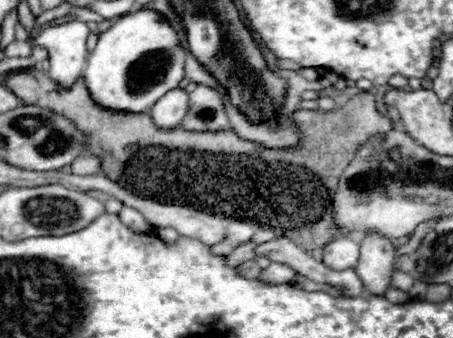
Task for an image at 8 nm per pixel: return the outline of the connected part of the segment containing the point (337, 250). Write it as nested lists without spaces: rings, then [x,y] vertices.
[[[336,238],[324,246],[324,264],[336,270],[354,268],[358,260],[358,250],[360,246],[352,238]]]

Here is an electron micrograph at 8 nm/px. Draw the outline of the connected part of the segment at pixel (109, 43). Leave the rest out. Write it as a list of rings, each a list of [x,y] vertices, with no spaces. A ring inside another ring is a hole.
[[[138,10],[126,16],[120,16],[112,28],[100,34],[94,52],[88,58],[88,66],[84,72],[84,84],[92,96],[92,100],[110,112],[150,112],[152,104],[160,100],[168,90],[178,88],[184,78],[184,50],[178,44],[178,34],[162,20],[154,10]]]

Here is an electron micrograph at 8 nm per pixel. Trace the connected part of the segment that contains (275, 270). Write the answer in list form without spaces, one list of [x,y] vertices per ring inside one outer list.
[[[270,264],[266,270],[260,272],[258,280],[264,282],[264,284],[288,284],[292,278],[294,278],[294,270],[284,266],[284,264]]]

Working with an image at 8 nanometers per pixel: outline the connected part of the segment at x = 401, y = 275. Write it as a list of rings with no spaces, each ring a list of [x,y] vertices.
[[[400,270],[394,272],[394,276],[392,276],[392,286],[394,288],[408,292],[412,288],[412,284],[414,284],[414,276],[410,272],[400,272]]]

